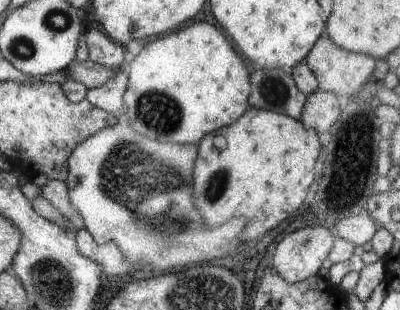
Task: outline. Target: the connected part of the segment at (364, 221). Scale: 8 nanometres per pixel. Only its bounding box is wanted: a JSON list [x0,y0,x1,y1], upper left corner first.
[332,212,377,247]

